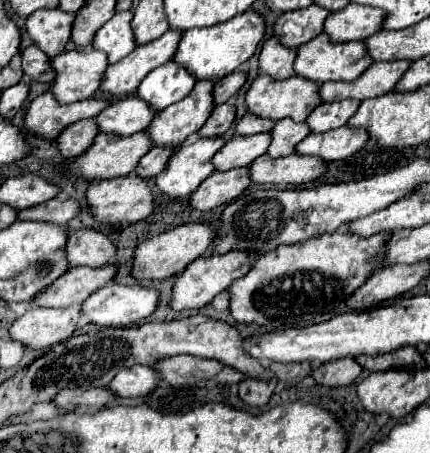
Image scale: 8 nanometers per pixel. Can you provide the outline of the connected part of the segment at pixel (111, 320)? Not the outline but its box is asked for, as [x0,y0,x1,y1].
[81,284,159,326]

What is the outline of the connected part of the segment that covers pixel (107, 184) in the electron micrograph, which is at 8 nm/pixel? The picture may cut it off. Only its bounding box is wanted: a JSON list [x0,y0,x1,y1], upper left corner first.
[87,174,153,222]

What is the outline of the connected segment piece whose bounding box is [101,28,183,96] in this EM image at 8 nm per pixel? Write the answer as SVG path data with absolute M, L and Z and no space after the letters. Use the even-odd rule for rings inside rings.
M169 28L163 36L143 46L137 46L127 58L111 64L101 82L101 90L113 96L125 96L125 94L137 92L141 80L151 70L155 70L157 66L163 66L167 60L175 56L181 34L183 34L181 30Z

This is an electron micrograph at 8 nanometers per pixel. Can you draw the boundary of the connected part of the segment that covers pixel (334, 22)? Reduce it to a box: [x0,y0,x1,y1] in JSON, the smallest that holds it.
[325,4,385,42]

